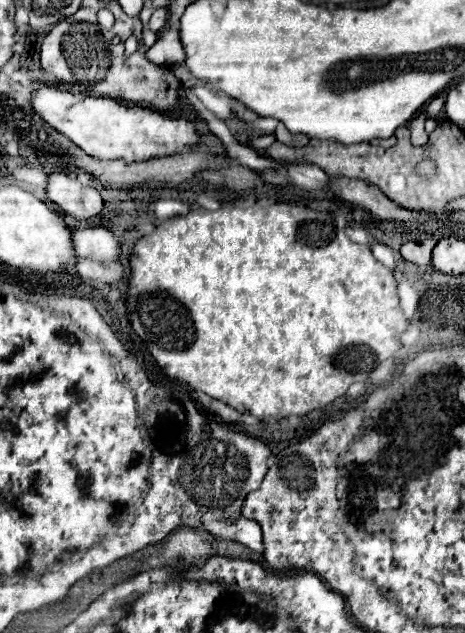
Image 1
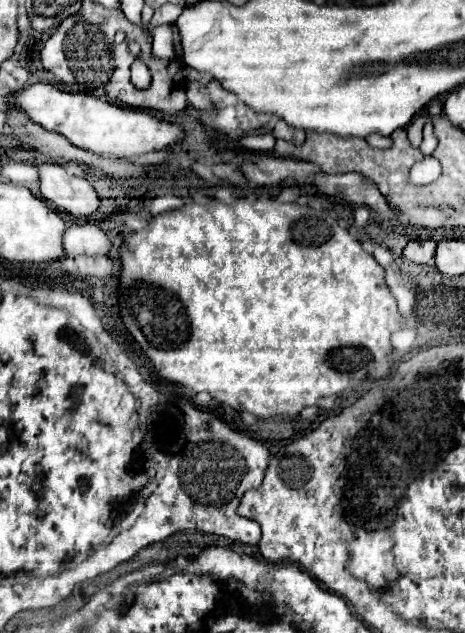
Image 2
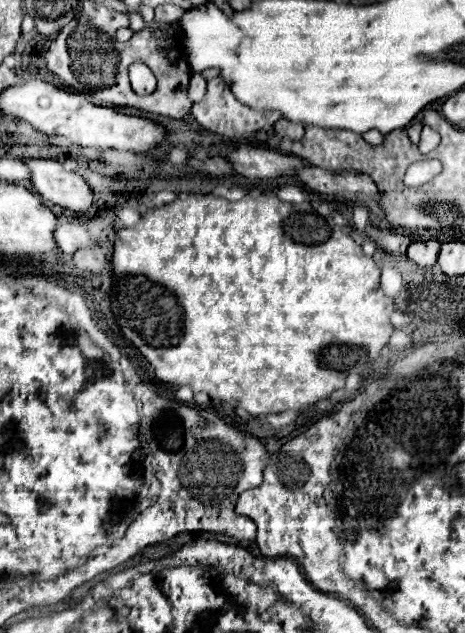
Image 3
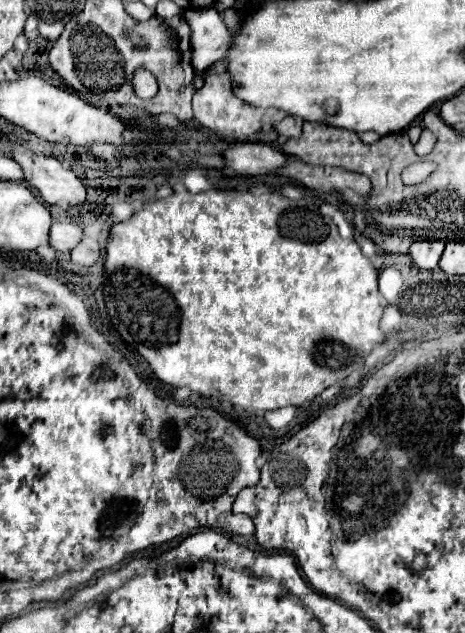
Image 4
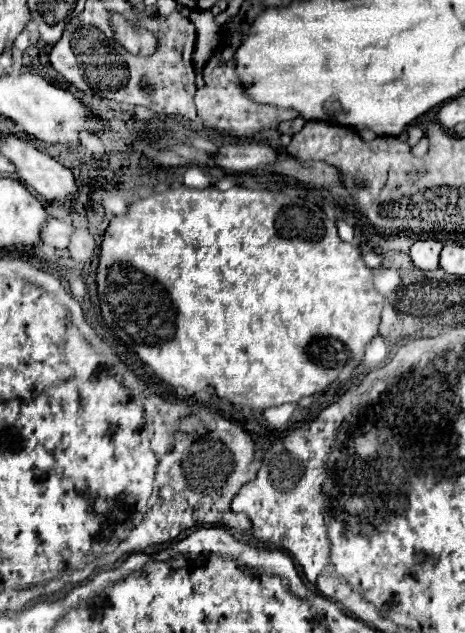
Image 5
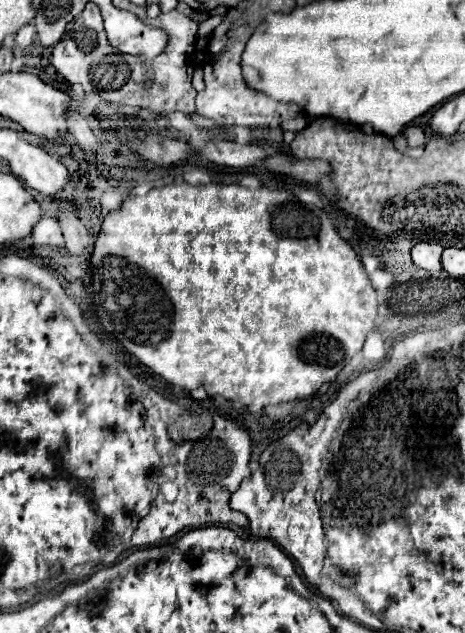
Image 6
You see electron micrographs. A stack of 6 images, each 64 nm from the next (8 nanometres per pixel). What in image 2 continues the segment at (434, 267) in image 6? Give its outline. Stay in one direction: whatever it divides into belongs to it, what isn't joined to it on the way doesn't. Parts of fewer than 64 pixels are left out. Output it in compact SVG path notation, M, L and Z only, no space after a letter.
M428 240L428 242L408 242L404 246L404 258L408 258L410 262L416 262L416 264L432 264L434 260L434 252L436 252L436 242Z

